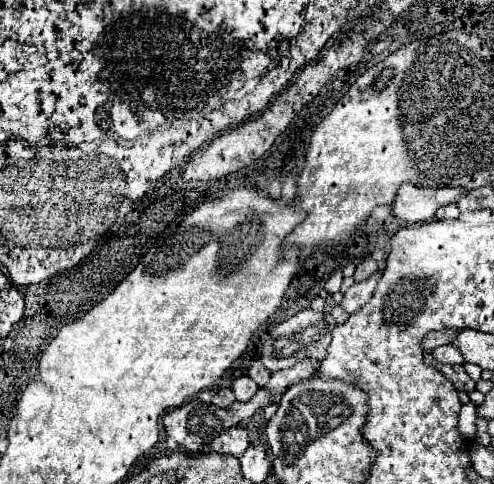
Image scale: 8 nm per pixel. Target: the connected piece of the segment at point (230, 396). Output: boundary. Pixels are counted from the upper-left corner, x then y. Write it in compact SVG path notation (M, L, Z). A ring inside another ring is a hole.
M222 389L222 391L218 391L214 399L216 399L216 405L218 405L220 409L230 409L230 405L236 401L232 389Z

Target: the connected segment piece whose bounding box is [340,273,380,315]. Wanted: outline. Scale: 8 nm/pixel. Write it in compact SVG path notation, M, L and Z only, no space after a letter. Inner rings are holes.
M376 273L374 277L370 277L368 281L362 281L362 283L354 283L346 293L344 293L344 299L342 299L342 309L348 313L348 315L354 315L358 313L358 309L362 309L370 297L374 295L374 289L376 289L376 281L380 279L380 273Z

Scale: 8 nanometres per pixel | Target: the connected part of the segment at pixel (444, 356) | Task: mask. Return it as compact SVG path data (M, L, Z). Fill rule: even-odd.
M442 345L442 347L436 347L430 351L432 359L438 361L438 363L454 363L454 365L462 365L464 359L460 355L460 351L454 347L454 345Z

